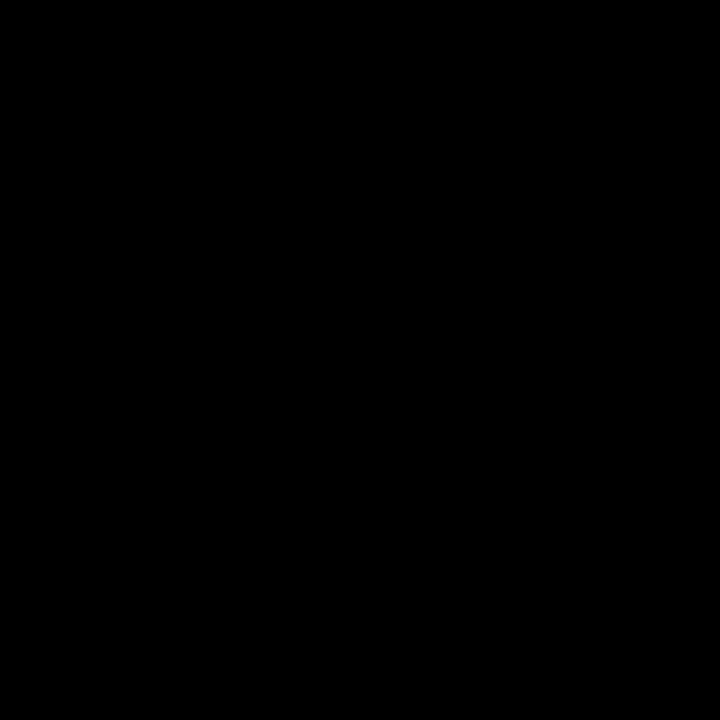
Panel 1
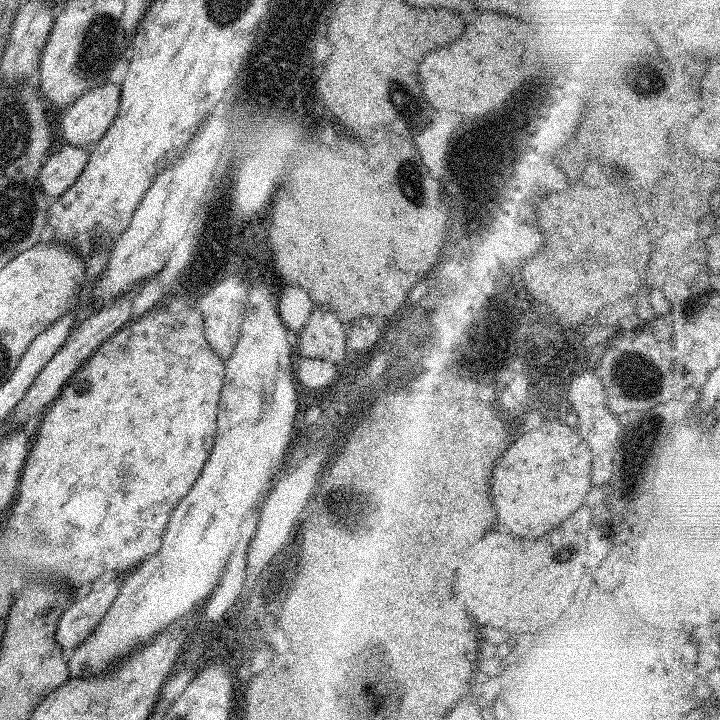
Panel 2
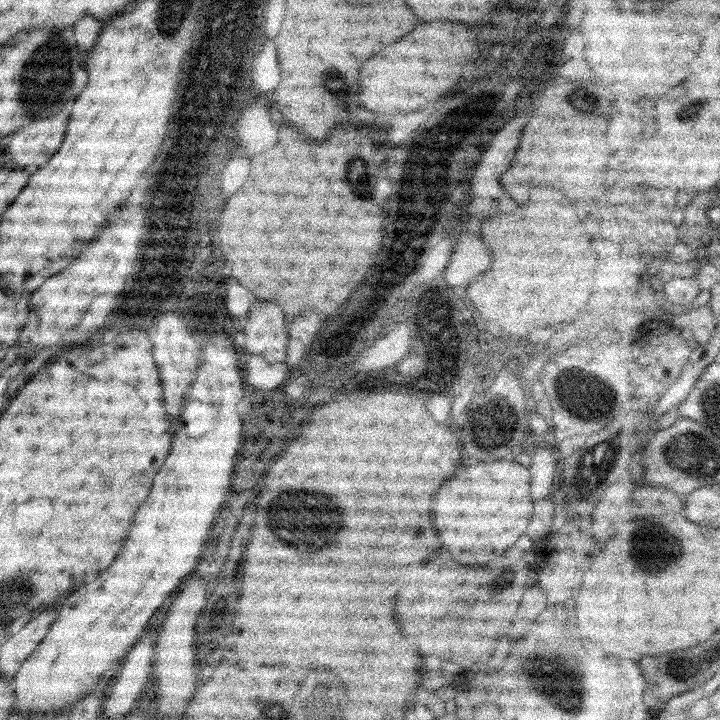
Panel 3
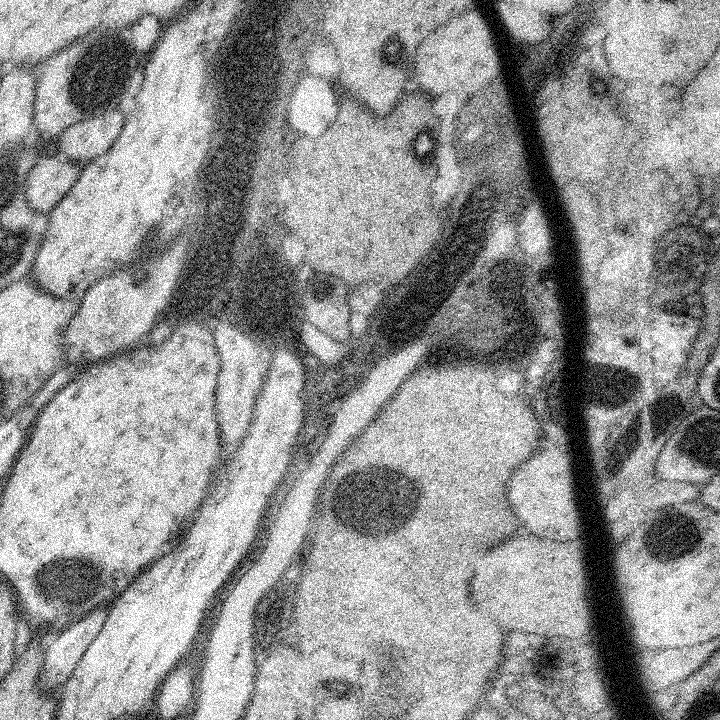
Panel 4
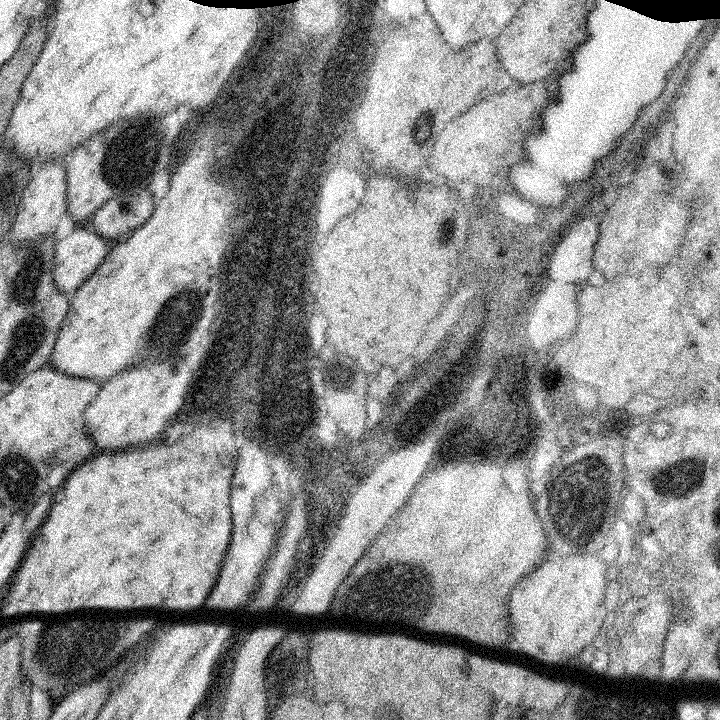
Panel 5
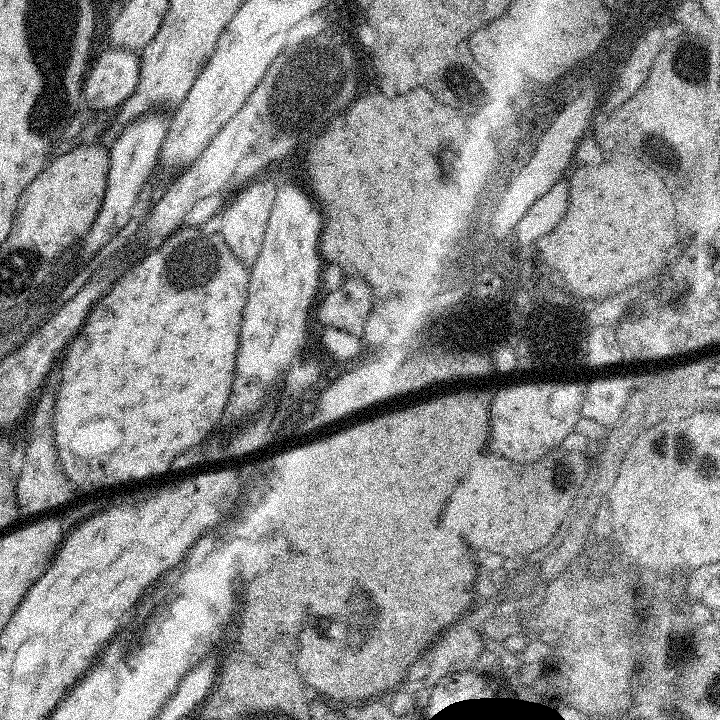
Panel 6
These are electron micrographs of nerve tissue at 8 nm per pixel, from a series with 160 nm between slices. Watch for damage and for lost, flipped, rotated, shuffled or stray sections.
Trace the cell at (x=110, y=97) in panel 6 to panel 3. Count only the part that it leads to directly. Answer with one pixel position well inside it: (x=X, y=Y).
(x=2, y=187)

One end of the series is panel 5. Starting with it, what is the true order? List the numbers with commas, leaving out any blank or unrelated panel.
5, 4, 3, 2, 6

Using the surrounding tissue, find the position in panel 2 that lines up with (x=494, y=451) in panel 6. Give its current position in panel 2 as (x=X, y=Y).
(x=501, y=527)

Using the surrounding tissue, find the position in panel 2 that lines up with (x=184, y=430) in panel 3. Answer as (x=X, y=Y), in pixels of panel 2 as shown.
(x=231, y=422)

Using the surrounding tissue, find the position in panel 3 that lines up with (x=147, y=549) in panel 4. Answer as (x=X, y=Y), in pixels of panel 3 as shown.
(x=87, y=567)

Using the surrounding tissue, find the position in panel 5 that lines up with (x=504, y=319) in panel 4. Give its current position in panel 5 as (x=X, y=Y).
(x=514, y=420)

